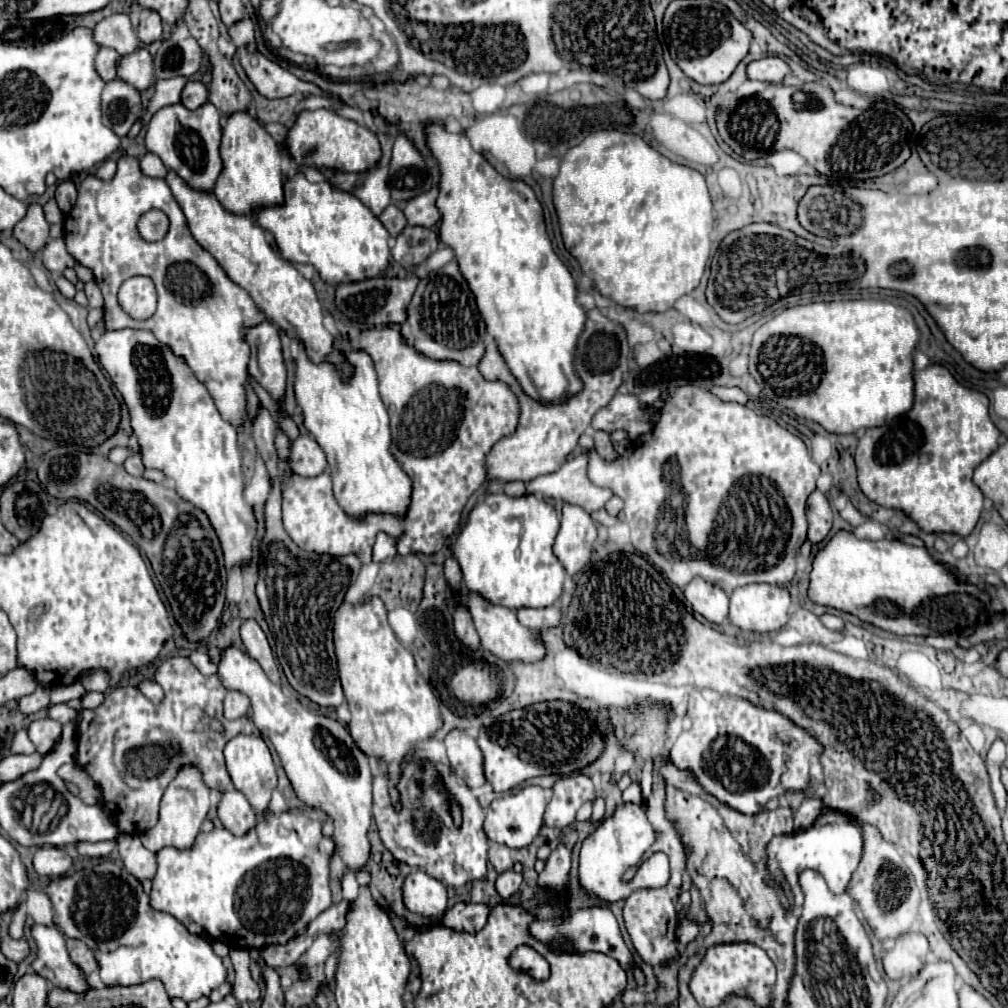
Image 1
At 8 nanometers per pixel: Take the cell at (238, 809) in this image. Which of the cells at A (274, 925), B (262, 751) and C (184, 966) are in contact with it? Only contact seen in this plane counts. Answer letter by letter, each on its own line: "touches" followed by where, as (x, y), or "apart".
A: touches (237, 834)
B: touches (247, 800)
C: apart

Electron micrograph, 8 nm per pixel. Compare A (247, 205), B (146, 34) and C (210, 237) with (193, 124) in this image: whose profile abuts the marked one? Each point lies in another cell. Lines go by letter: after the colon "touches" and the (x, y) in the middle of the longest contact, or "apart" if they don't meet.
A: touches (219, 153)
B: apart
C: touches (186, 182)

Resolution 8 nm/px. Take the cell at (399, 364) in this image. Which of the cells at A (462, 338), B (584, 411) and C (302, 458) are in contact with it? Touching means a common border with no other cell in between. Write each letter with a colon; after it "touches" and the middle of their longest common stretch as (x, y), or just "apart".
A: touches (427, 356)
B: touches (518, 417)
C: touches (306, 476)

